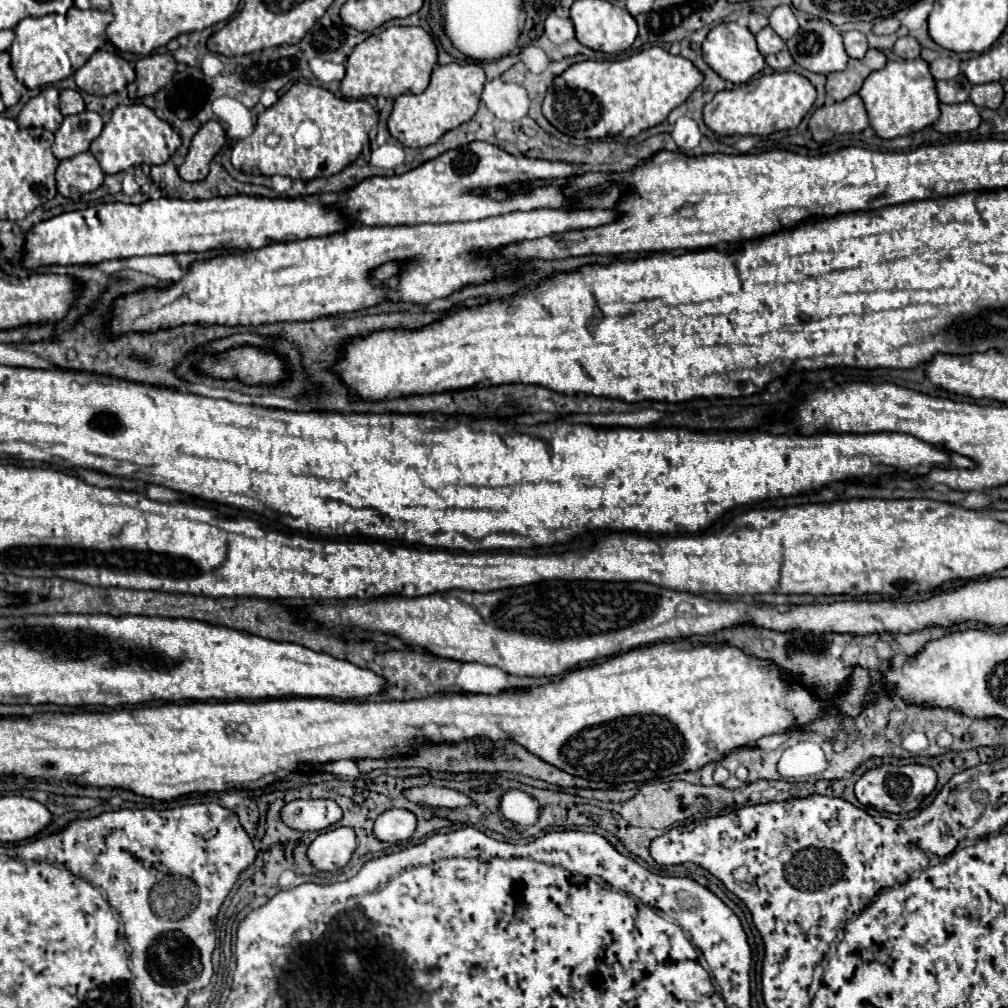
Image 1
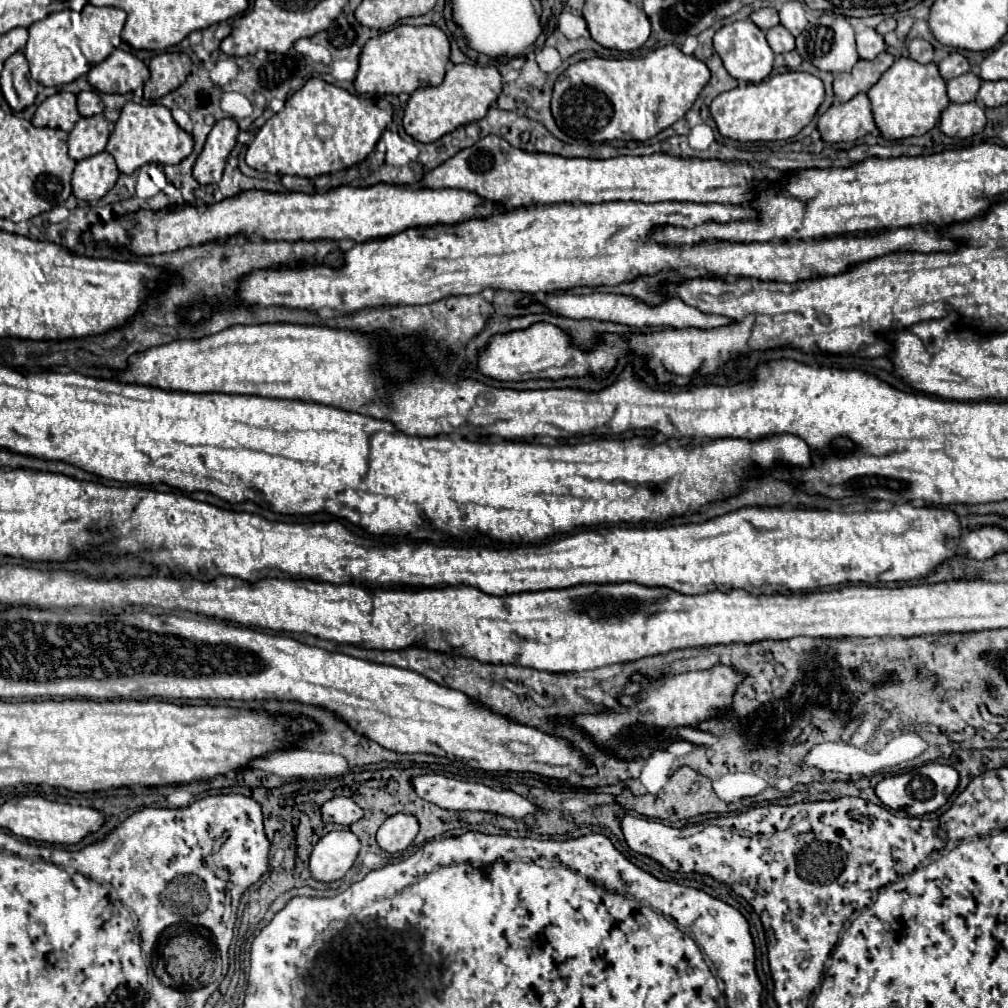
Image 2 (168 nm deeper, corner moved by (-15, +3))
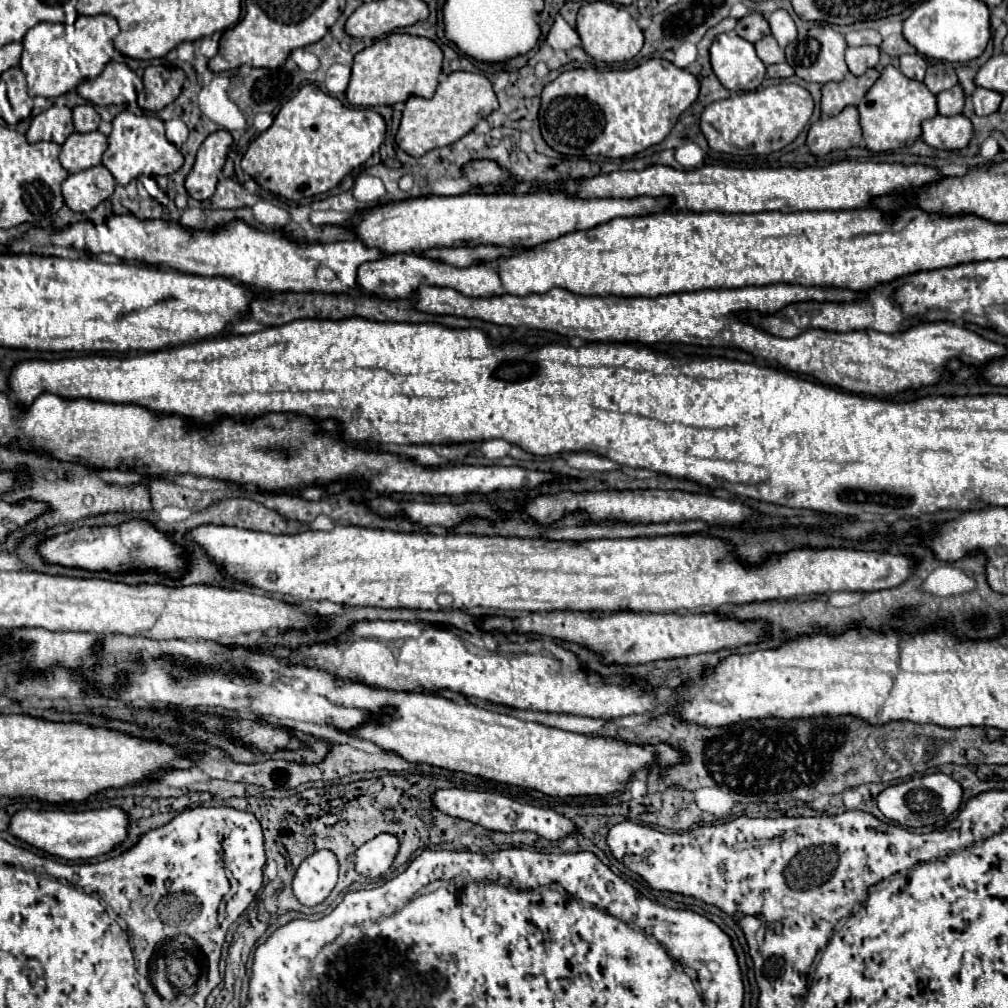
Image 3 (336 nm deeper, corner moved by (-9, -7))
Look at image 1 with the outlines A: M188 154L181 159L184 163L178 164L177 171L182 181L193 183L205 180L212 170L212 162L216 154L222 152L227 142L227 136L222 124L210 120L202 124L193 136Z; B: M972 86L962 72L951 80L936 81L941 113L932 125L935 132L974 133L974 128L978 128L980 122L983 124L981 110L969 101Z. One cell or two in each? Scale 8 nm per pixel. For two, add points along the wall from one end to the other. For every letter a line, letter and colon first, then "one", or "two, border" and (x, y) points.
A: one
B: two, border (968, 101), (954, 103), (941, 103)

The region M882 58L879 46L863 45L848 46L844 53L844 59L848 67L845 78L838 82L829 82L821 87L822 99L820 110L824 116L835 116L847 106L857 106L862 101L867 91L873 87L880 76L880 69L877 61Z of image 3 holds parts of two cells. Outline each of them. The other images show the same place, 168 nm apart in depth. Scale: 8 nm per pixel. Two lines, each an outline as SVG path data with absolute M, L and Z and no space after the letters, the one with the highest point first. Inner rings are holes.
M871 45L848 46L844 53L848 72L855 77L864 75L868 69L879 67L879 57L882 58L879 46Z
M879 67L868 69L864 75L855 77L850 72L838 82L821 87L820 110L824 116L835 116L847 106L857 106L880 76Z

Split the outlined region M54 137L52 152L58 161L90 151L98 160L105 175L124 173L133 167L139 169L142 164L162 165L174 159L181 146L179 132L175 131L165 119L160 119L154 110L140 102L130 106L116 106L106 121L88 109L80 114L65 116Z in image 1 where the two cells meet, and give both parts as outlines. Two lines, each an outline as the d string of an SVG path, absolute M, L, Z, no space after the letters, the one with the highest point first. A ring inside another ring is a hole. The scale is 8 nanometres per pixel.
M137 102L130 106L116 106L111 117L103 123L101 134L90 143L89 151L98 160L105 175L124 173L128 168L164 164L174 159L181 146L181 136L154 110Z
M85 109L80 114L63 117L63 122L54 133L52 152L58 161L66 160L87 152L90 143L103 130L104 119L96 112Z

